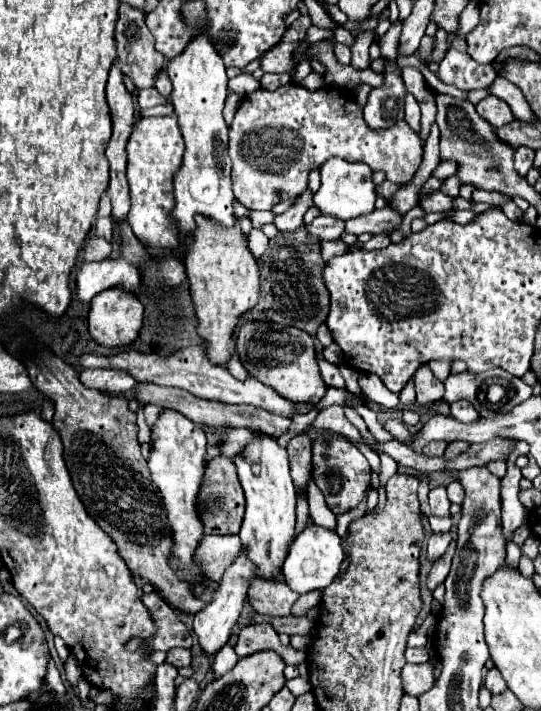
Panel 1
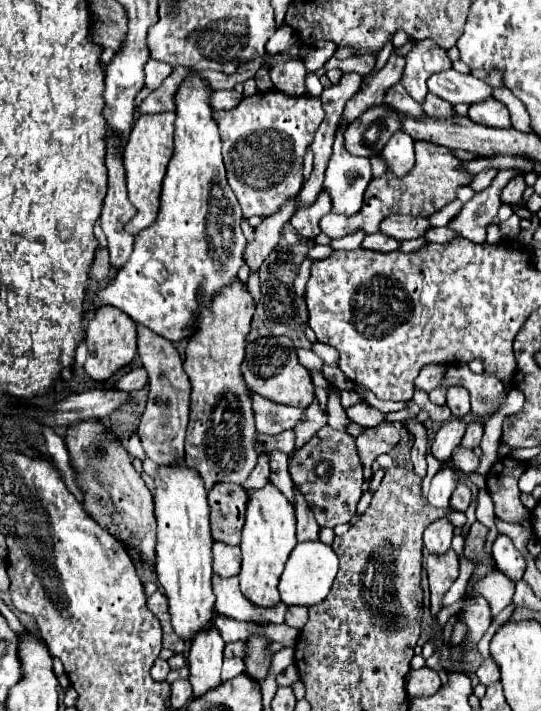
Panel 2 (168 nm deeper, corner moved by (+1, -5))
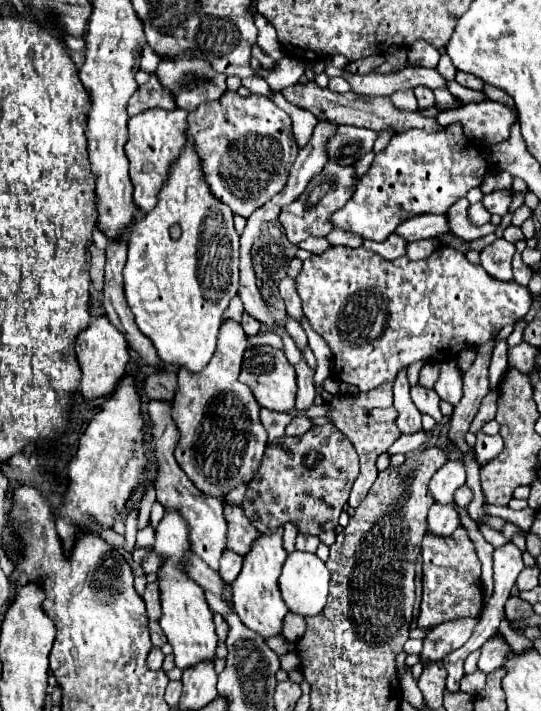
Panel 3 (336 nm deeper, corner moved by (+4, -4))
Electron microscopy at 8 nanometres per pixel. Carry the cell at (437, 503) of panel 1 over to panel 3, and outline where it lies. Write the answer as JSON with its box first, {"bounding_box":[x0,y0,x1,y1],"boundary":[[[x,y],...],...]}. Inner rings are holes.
{"bounding_box":[430,458,466,502],"boundary":[[[452,458],[430,480],[430,492],[434,494],[436,502],[454,502],[454,492],[464,484],[466,484],[464,460]]]}

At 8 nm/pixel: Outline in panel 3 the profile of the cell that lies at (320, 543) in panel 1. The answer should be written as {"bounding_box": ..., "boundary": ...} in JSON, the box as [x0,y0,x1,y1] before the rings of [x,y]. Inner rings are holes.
{"bounding_box":[278,550,330,616],"boundary":[[[298,550],[288,554],[278,582],[290,612],[316,616],[326,606],[330,572],[316,554]]]}

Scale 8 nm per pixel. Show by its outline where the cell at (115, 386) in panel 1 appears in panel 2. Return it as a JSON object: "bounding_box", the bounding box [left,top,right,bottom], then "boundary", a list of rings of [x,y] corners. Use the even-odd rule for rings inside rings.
{"bounding_box":[115,367,147,391],"boundary":[[[137,367],[137,369],[131,369],[129,373],[125,373],[117,383],[115,383],[115,389],[121,389],[121,391],[137,391],[141,389],[143,385],[147,383],[147,373],[143,367]]]}

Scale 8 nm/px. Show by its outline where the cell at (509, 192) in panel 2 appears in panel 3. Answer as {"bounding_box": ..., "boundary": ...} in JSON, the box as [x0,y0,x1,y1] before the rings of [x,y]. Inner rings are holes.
{"bounding_box":[482,190,510,216],"boundary":[[[496,190],[492,194],[486,194],[482,198],[482,206],[490,212],[490,214],[498,214],[498,216],[504,216],[508,212],[508,206],[510,206],[510,192],[506,190]]]}

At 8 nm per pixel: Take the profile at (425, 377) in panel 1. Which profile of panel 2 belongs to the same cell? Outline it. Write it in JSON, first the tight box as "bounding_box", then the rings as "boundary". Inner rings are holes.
{"bounding_box":[415,365,445,393],"boundary":[[[425,365],[415,379],[415,387],[423,389],[425,393],[431,393],[433,389],[437,389],[437,385],[441,385],[443,375],[445,375],[445,369],[441,365]]]}

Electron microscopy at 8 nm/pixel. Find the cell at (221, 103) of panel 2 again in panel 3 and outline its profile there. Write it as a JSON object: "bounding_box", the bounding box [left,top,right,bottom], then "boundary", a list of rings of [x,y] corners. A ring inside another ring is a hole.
{"bounding_box":[154,52,226,112],"boundary":[[[186,52],[178,54],[174,58],[162,56],[162,62],[158,64],[154,76],[158,78],[158,82],[166,90],[170,90],[170,94],[174,96],[176,106],[184,108],[188,112],[192,112],[194,108],[198,108],[198,104],[204,104],[206,100],[218,100],[218,96],[222,96],[222,92],[226,92],[226,76],[214,72],[210,68],[210,64],[206,64],[206,60],[188,56]]]}

